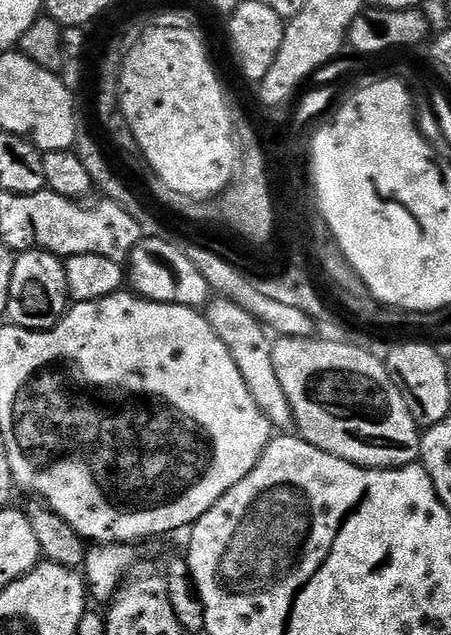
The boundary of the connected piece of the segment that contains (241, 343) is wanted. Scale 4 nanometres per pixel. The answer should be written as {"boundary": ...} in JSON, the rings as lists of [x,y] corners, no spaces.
{"boundary":[[[217,296],[209,300],[206,316],[210,327],[214,327],[214,335],[218,335],[222,343],[226,343],[226,351],[230,351],[234,363],[238,363],[238,371],[242,371],[242,379],[250,395],[254,395],[254,403],[258,403],[262,415],[266,415],[268,422],[277,430],[287,430],[284,428],[293,424],[292,408],[290,399],[286,399],[286,391],[282,391],[282,383],[278,383],[278,371],[274,371],[271,355],[274,341],[268,330],[261,325],[258,318],[250,315],[250,311],[238,307],[238,303],[228,297]]]}

